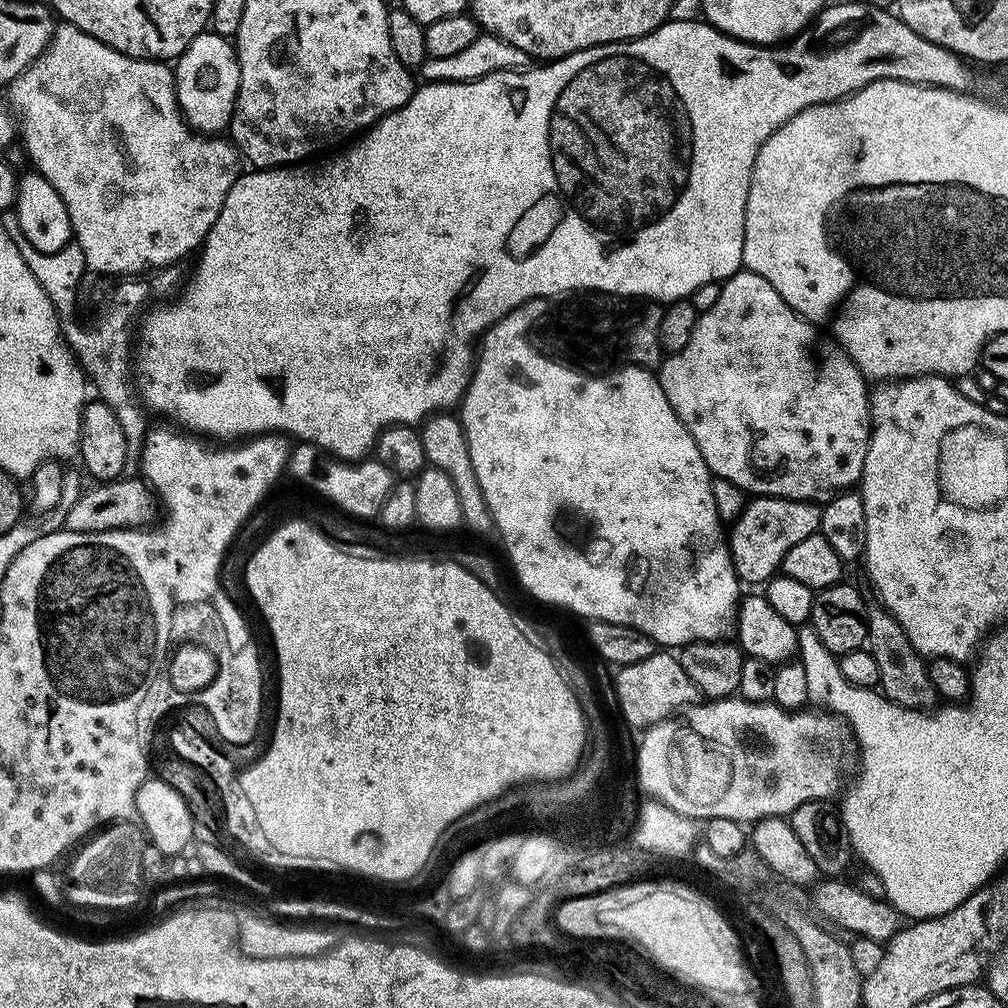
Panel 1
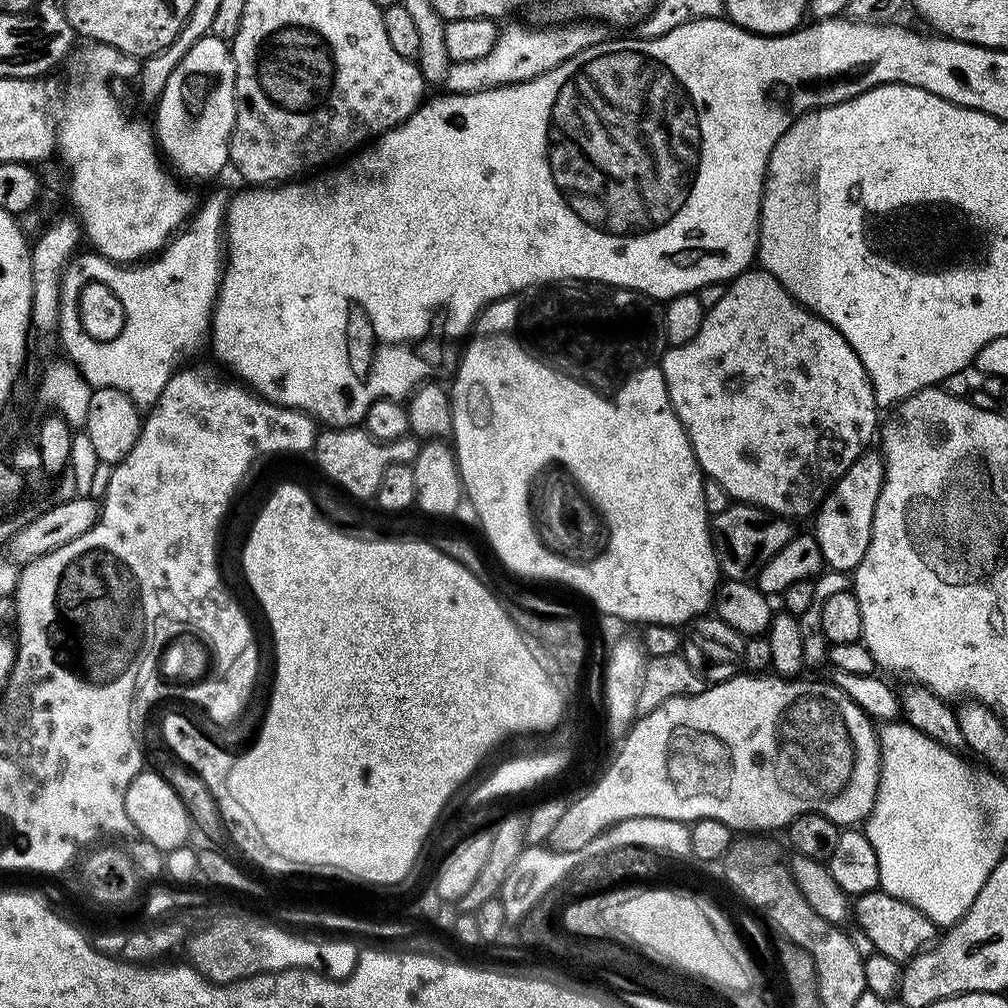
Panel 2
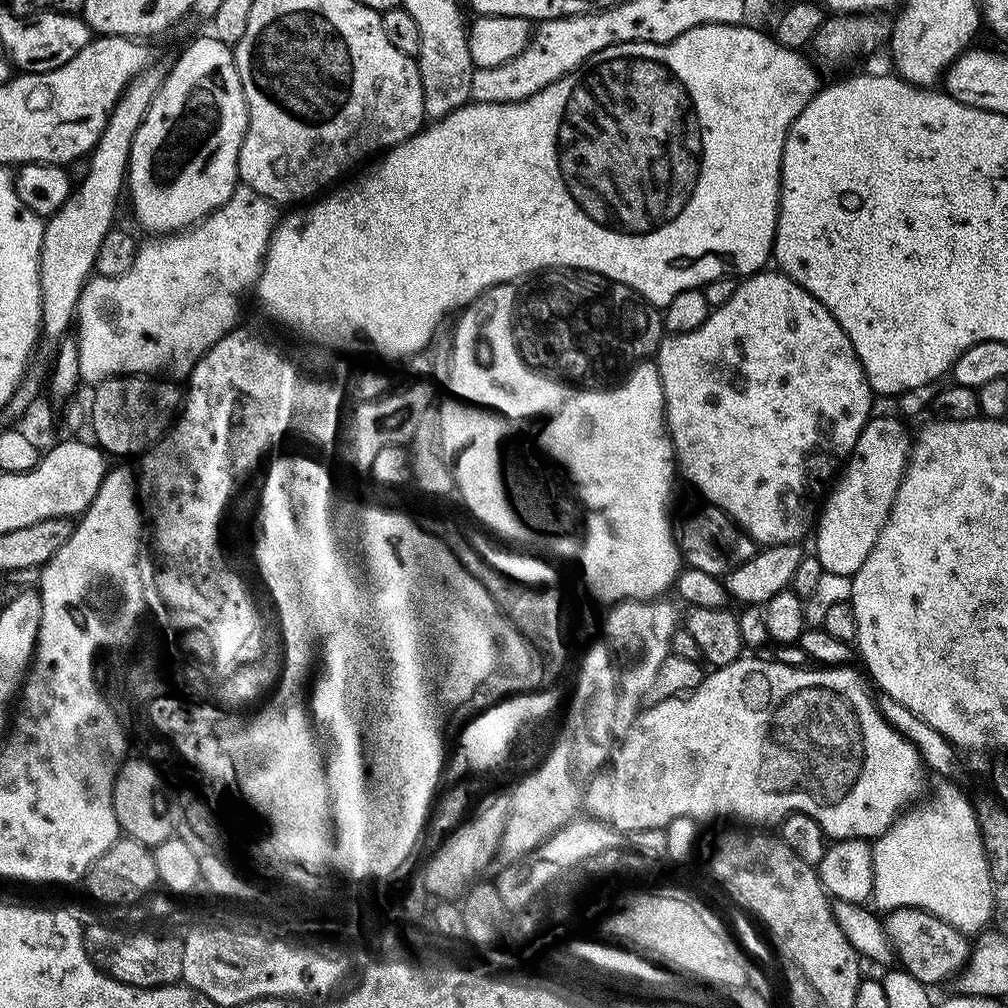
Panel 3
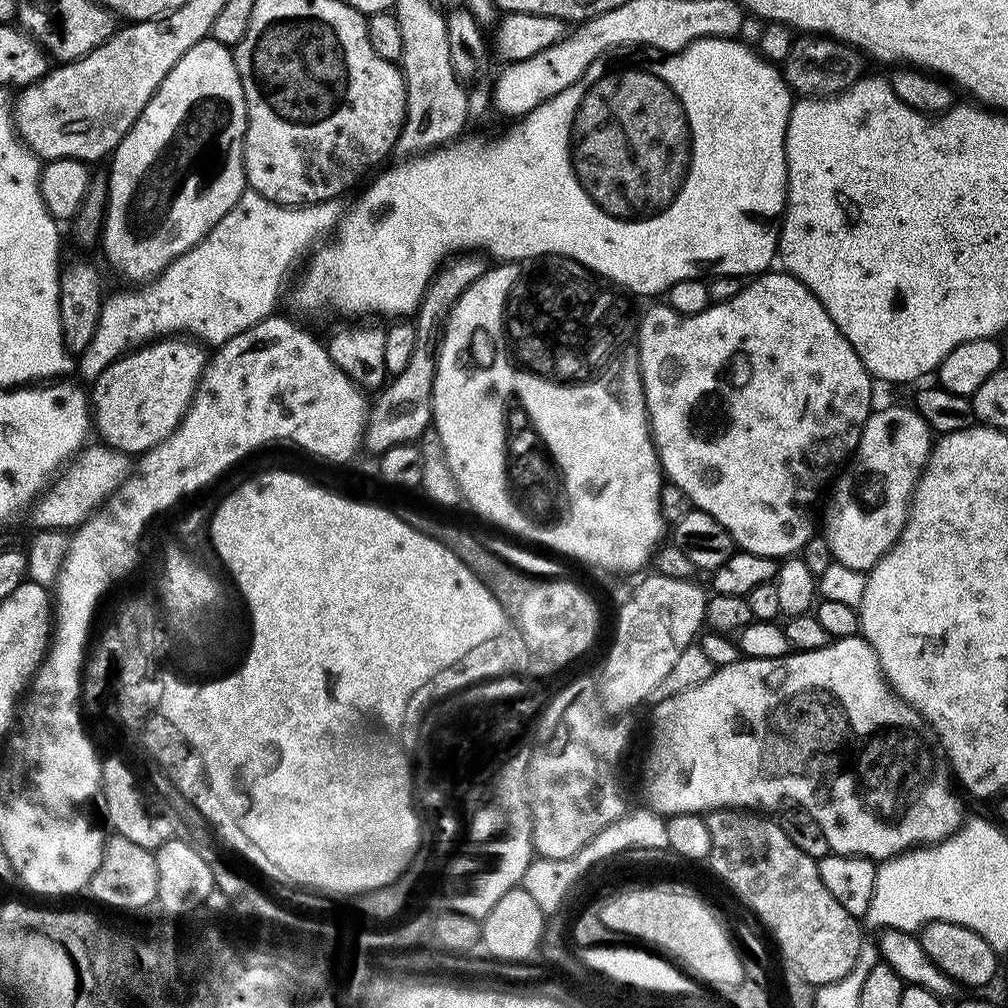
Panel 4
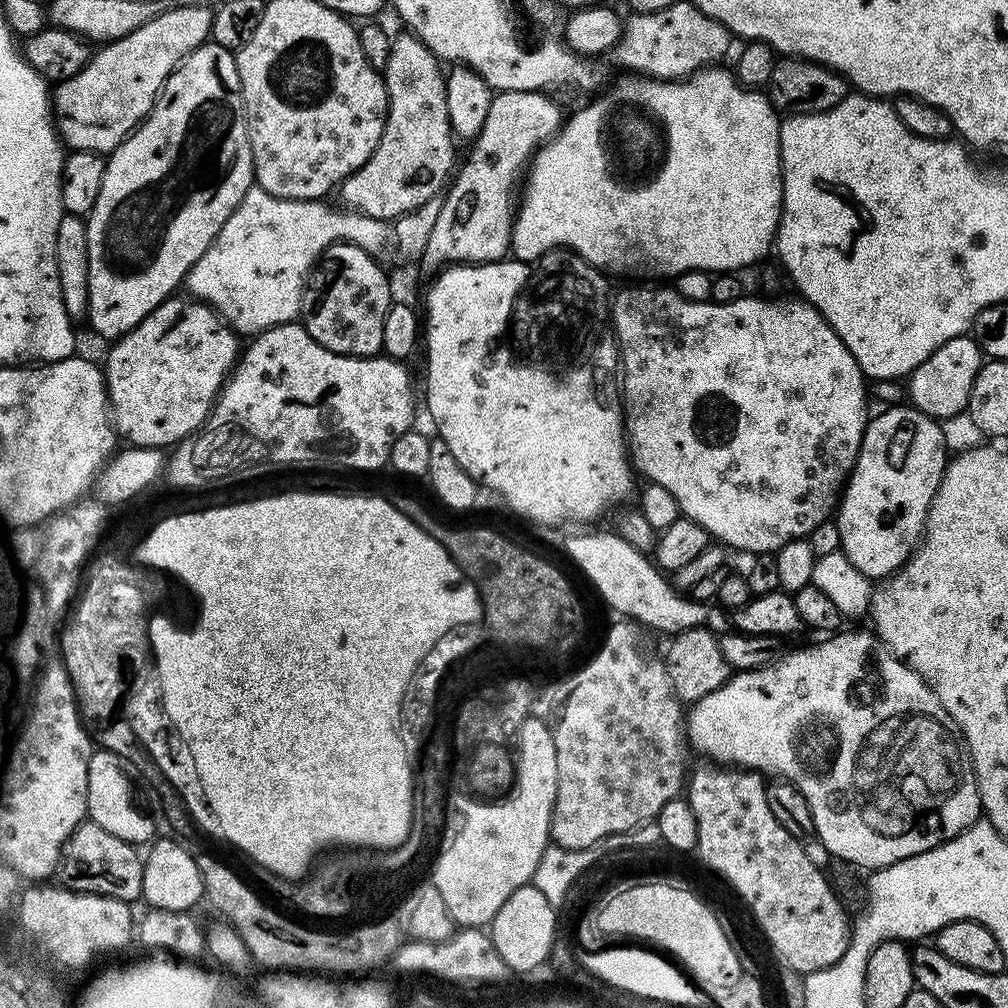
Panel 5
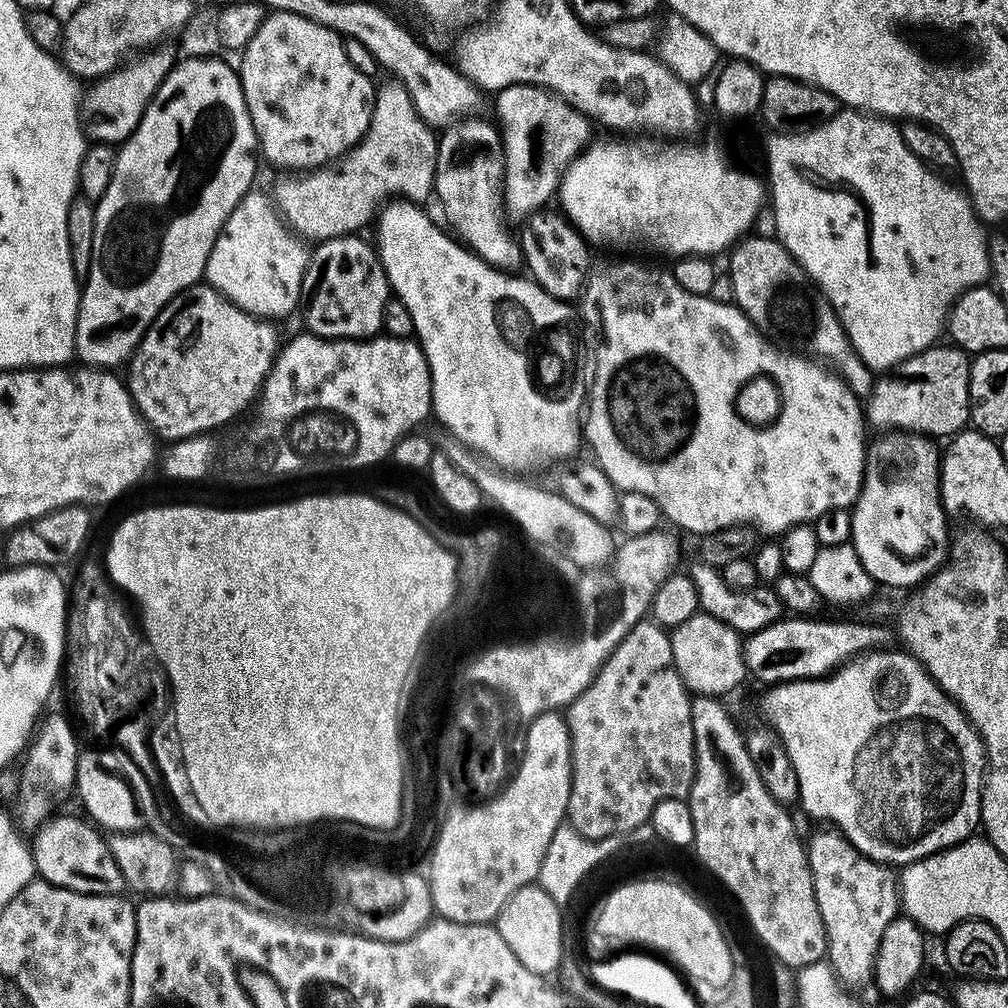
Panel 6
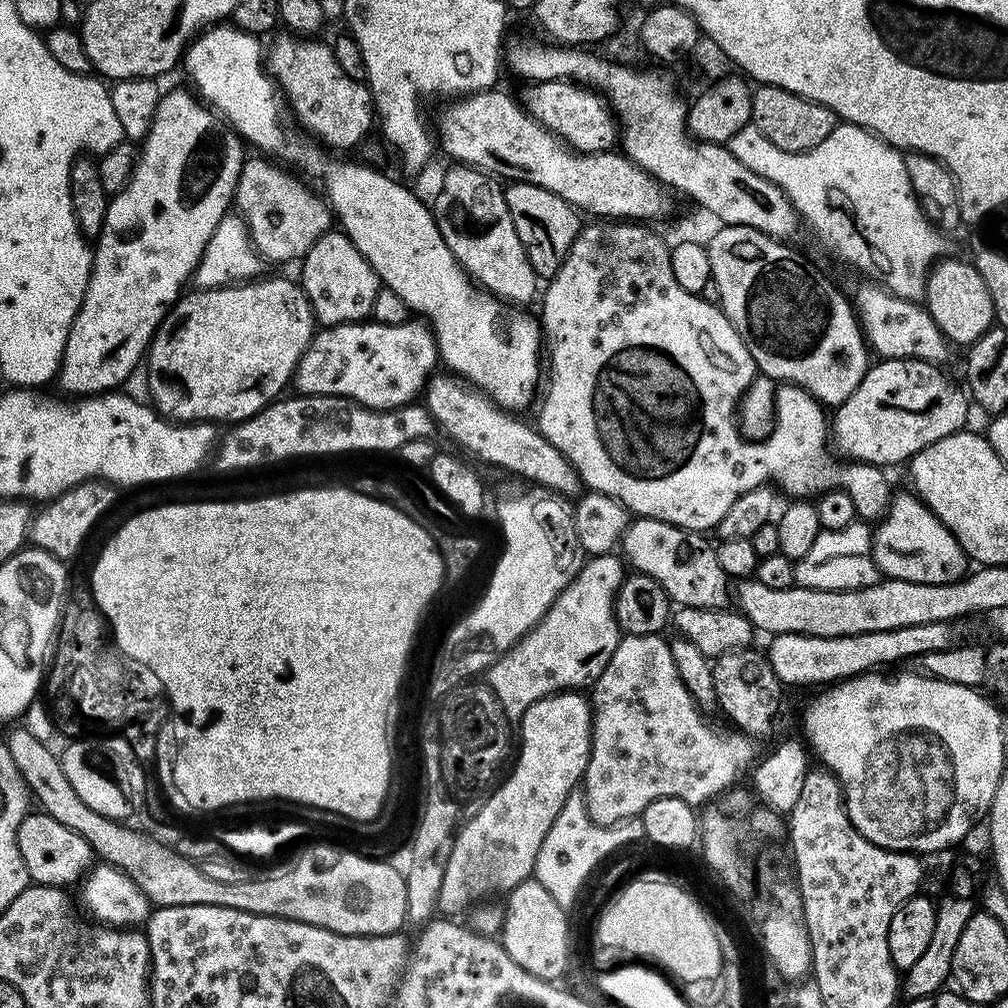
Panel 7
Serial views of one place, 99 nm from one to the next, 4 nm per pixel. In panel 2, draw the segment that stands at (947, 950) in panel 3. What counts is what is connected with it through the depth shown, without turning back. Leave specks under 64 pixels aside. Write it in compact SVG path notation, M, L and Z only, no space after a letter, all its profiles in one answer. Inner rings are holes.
M881 888L857 895L852 904L852 916L863 934L874 944L873 949L884 957L894 958L899 964L929 947L938 936L938 926L928 916L912 903L896 899Z

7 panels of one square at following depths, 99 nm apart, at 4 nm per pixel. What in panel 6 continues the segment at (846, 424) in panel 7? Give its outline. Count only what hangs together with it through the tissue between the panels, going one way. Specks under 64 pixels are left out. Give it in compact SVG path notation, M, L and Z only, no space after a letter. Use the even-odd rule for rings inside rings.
M933 346L883 373L866 397L866 420L876 430L919 432L929 438L951 438L969 423L969 353L961 348Z

